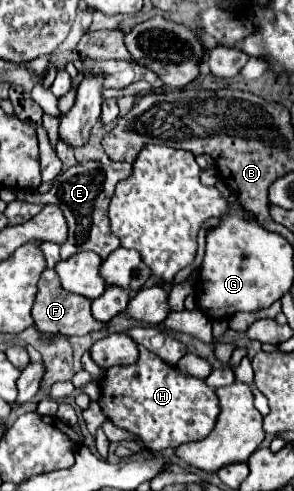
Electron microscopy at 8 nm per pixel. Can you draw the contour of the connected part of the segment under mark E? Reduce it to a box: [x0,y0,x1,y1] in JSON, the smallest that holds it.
[16,162,132,260]

